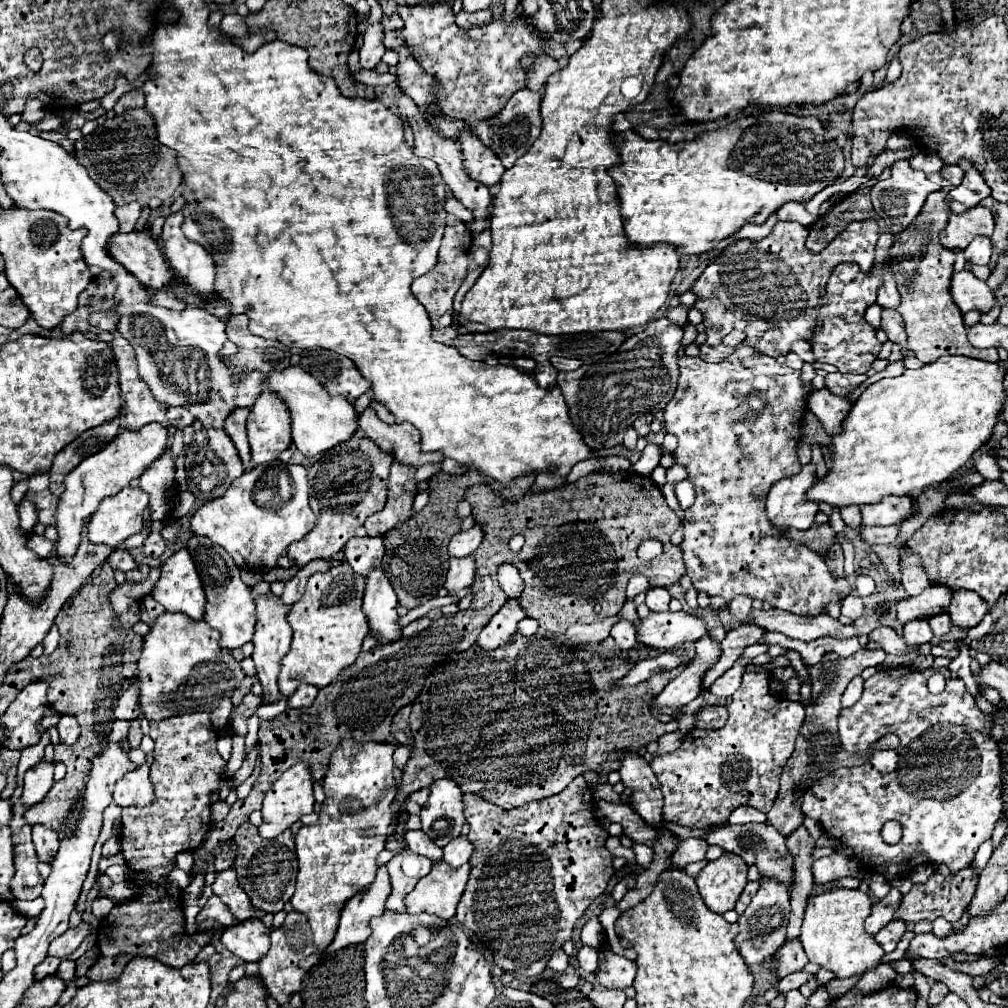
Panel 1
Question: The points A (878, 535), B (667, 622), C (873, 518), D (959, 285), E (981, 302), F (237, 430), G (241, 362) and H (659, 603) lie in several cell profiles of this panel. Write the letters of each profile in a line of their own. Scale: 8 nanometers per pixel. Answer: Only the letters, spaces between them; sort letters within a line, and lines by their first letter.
A
B
C
D E
F
G
H

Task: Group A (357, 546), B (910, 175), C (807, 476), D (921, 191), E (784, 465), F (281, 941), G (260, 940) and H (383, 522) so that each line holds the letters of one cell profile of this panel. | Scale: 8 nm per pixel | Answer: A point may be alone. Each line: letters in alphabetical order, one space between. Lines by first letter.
A
B D
C
E
F
G
H

